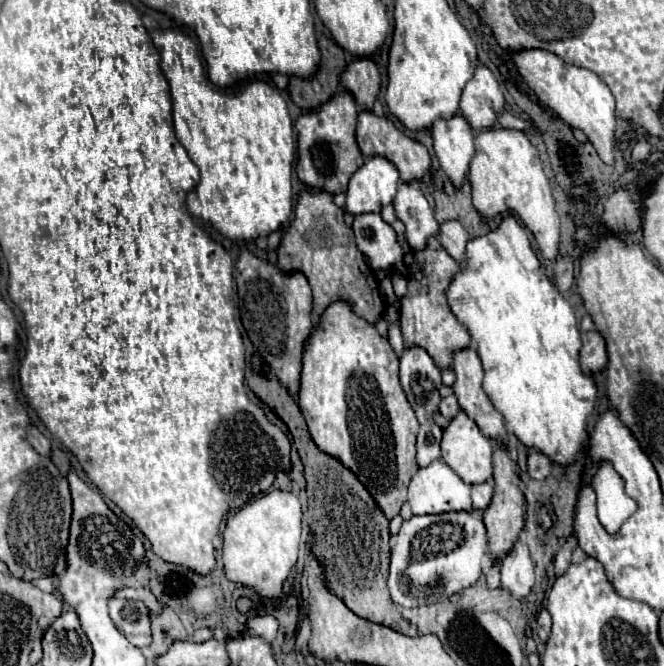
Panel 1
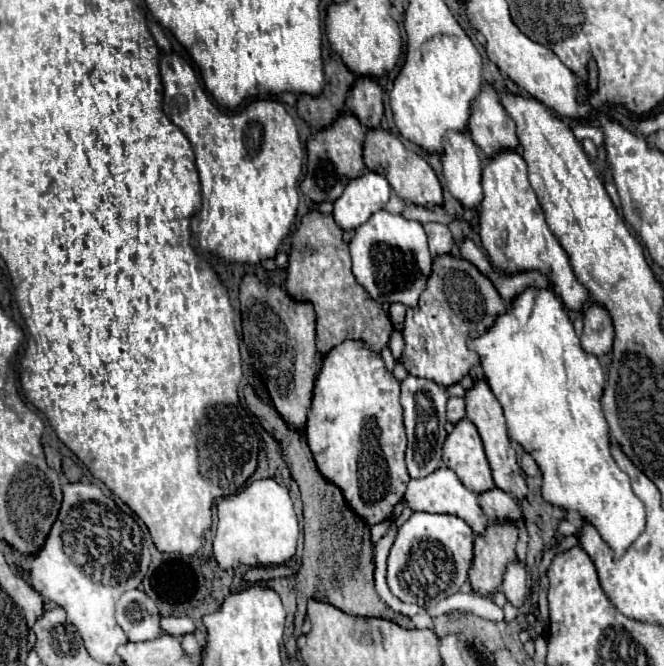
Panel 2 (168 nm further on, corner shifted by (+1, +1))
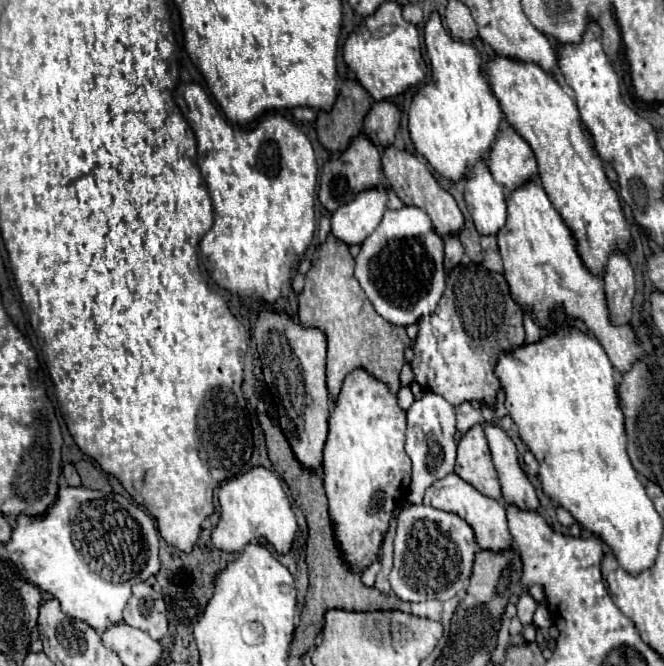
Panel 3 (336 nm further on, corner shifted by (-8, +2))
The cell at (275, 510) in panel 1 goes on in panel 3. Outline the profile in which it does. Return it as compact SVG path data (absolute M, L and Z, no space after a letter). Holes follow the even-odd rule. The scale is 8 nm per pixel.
M255 466L247 472L231 477L231 480L219 484L217 488L221 516L217 526L213 528L211 540L219 550L239 552L249 542L267 542L279 554L285 554L295 538L297 522L291 510L291 502L281 486L281 478L263 468Z

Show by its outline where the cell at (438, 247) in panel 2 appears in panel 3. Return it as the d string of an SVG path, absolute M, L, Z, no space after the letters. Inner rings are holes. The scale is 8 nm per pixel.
M447 236L443 242L445 242L445 268L451 270L461 262L463 246L461 246L457 236Z

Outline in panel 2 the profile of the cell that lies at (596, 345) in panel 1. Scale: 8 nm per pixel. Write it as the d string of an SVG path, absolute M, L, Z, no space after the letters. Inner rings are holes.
M592 303L592 307L584 313L584 333L580 337L582 349L586 349L586 353L590 355L602 357L612 349L612 339L614 327L608 311Z

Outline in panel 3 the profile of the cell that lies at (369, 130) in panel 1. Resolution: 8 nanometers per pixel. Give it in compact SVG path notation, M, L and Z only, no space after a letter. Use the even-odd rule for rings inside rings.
M393 146L383 150L381 160L383 160L383 174L385 174L387 182L389 182L389 186L395 190L395 194L403 200L403 204L417 206L423 212L427 212L427 216L433 222L435 232L441 238L451 236L451 234L457 236L463 230L465 222L463 222L463 214L461 214L457 202L453 200L453 196L447 190L443 190L439 186L439 182L433 178L433 174L429 172L429 168L423 162L419 162L411 152L407 152L407 150L401 152L401 150L393 148Z

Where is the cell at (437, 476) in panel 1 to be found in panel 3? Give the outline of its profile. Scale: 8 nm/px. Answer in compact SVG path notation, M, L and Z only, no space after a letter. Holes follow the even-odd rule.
M447 474L445 478L433 482L433 484L425 490L423 504L461 516L461 518L473 528L477 546L479 546L481 550L503 552L503 548L513 548L513 538L511 538L511 532L509 532L509 526L507 526L505 506L501 506L501 504L499 504L497 500L493 500L493 498L483 496L483 494L477 492L471 484L467 484L465 480L461 480L457 474Z

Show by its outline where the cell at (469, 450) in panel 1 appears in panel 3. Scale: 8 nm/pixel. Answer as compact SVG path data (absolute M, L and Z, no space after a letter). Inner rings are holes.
M479 424L473 426L459 440L455 474L461 476L465 482L469 482L473 488L477 488L481 494L503 504L497 472L491 462L491 452L485 440L485 432Z

